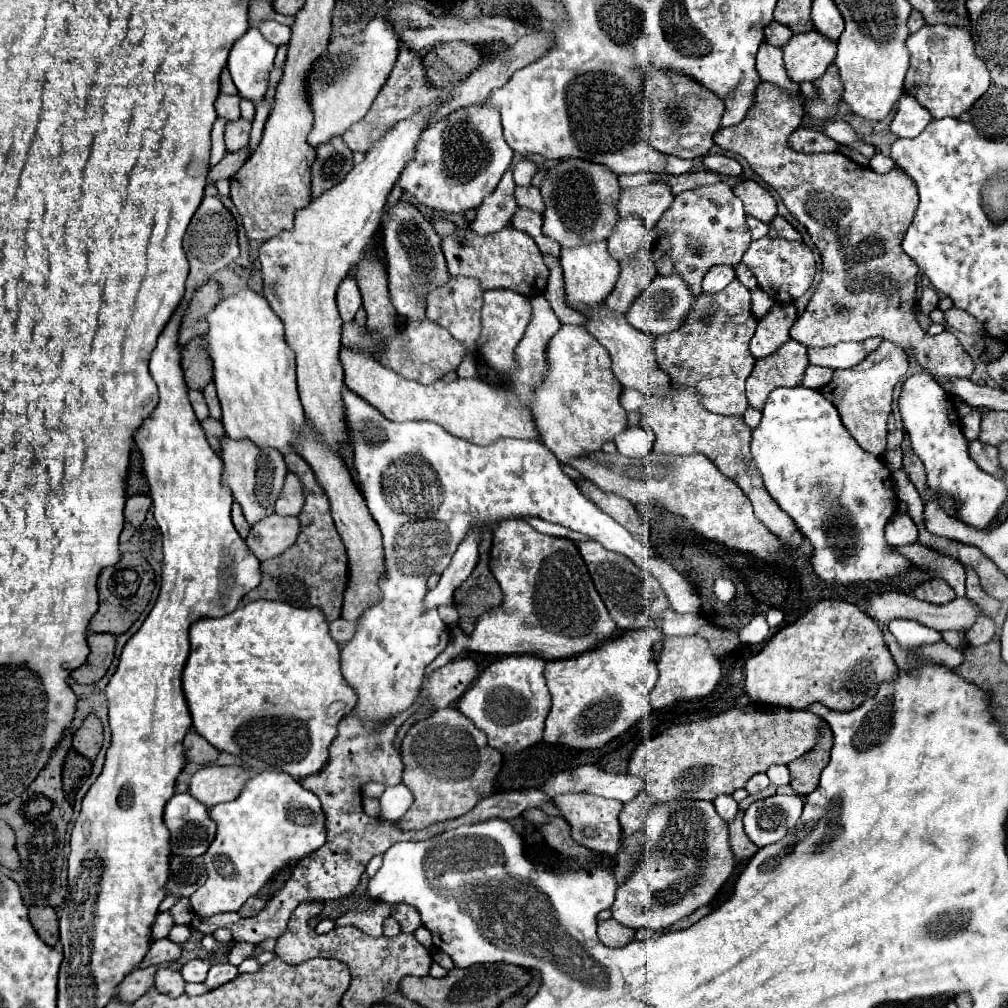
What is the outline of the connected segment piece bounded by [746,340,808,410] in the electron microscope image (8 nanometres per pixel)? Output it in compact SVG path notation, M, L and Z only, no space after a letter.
M788 340L774 354L756 362L752 374L746 380L746 396L752 408L762 410L768 394L780 386L798 386L802 384L804 372L808 366L806 346Z

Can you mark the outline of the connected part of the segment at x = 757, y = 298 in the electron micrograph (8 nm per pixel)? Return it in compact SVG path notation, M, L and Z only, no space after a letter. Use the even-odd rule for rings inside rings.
M760 288L752 290L752 312L754 312L754 316L764 316L772 308L772 304L774 304L772 298L764 290L760 290Z

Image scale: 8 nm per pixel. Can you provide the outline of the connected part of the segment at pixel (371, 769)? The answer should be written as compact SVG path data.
M470 658L446 664L444 668L436 670L428 680L424 680L420 698L414 702L414 706L408 708L404 714L396 716L394 720L390 720L388 724L384 724L382 730L378 730L378 732L368 732L364 728L364 724L360 724L360 720L354 718L352 714L344 716L344 722L338 724L338 738L334 740L334 744L330 748L330 762L326 764L326 772L310 776L308 780L302 780L304 788L312 790L324 804L324 814L328 818L326 844L294 866L290 880L266 904L264 912L260 912L258 916L244 918L240 914L216 914L208 920L196 918L196 922L192 924L194 930L198 930L202 934L214 934L214 930L226 926L228 930L232 930L236 942L250 942L250 944L260 944L268 938L277 939L286 931L288 918L300 902L306 902L306 900L326 902L326 900L350 896L356 890L360 876L366 870L370 858L374 858L376 854L384 854L392 844L396 844L400 840L412 840L412 842L428 840L436 834L458 828L460 824L474 824L474 822L484 822L490 818L508 818L510 820L510 818L520 816L528 808L540 808L546 802L552 802L552 798L548 798L540 788L498 792L498 794L492 794L492 796L480 800L480 804L470 814L466 814L468 818L464 822L460 818L456 818L456 820L428 826L424 830L400 830L400 828L396 828L394 822L370 818L364 812L360 788L366 782L382 782L386 786L396 786L402 782L402 760L400 760L400 754L396 752L396 748L392 746L392 740L394 740L400 724L410 714L414 714L414 710L418 710L426 698L432 700L434 708L448 708L466 692L466 688L474 682L476 674L478 674L478 666Z

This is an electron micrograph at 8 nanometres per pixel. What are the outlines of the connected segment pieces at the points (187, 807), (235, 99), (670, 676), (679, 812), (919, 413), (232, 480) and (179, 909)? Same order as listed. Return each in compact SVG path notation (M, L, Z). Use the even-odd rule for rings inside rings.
M174 794L172 800L166 804L164 810L164 822L170 830L170 844L172 844L172 854L180 854L180 856L202 856L214 836L216 836L216 822L210 818L208 808L204 804L200 804L194 796L188 794Z
M220 94L218 100L216 100L216 112L218 116L226 118L226 120L238 120L240 118L240 96L226 96L226 94Z
M698 634L684 638L666 638L658 660L658 670L660 678L652 692L652 708L656 710L668 708L680 700L694 700L708 696L722 678L722 666L718 658L708 648L708 642Z
M682 800L672 804L660 804L648 812L644 828L638 836L646 836L650 844L650 852L646 862L634 868L632 876L616 890L616 902L612 906L612 916L620 924L628 928L650 928L650 930L666 930L674 922L690 916L694 910L708 906L722 884L730 878L734 870L734 854L728 842L728 826L718 816L712 802L704 800Z
M922 370L904 382L900 394L900 414L904 420L904 428L912 438L912 450L926 468L928 488L938 496L952 498L954 518L976 530L984 530L1006 500L1006 484L1002 478L980 470L978 464L970 458L970 442L962 434L948 392L942 390L942 386L928 372Z
M226 436L222 440L222 462L224 462L222 482L232 490L234 500L242 506L248 524L254 524L256 520L274 514L274 504L278 500L286 476L286 464L282 454L276 450L258 448L250 440L232 440Z
M180 897L180 900L172 906L172 916L176 920L176 924L189 924L194 916L194 912L191 909L189 899L187 897Z

